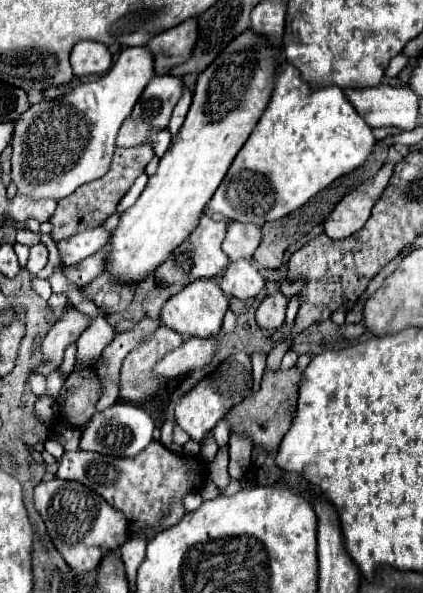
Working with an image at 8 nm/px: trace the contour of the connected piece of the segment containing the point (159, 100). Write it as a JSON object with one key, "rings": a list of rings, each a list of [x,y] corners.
{"rings":[[[155,76],[141,98],[137,100],[131,116],[141,118],[155,128],[167,128],[171,112],[183,92],[183,80],[179,76]]]}

